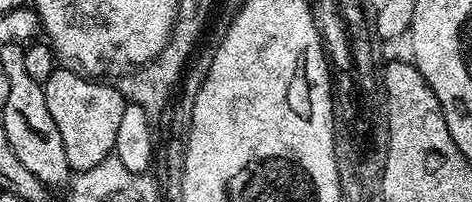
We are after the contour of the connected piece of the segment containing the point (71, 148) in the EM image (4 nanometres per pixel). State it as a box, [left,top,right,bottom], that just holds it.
[44,67,128,174]

